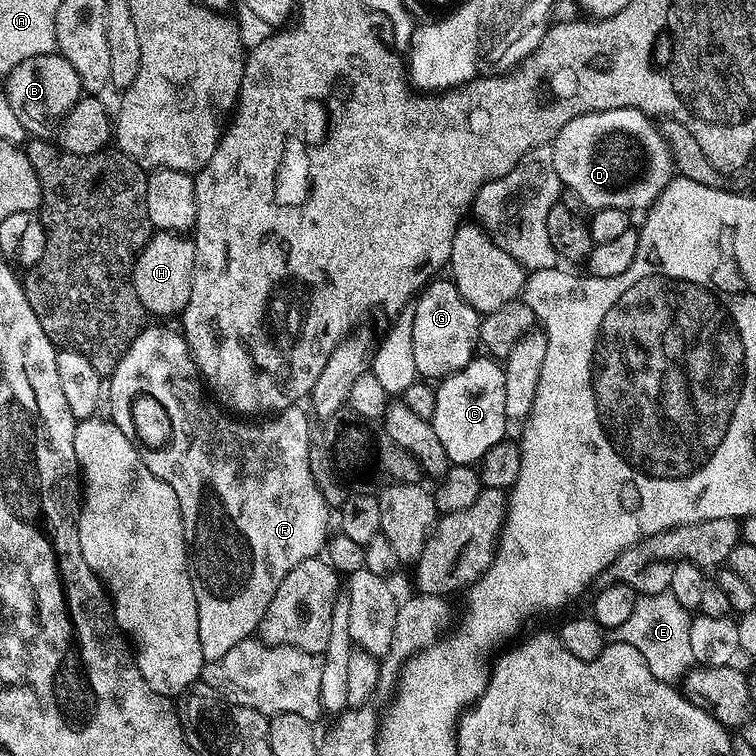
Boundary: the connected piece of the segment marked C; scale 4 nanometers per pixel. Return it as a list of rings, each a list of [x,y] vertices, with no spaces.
[[[474,358],[462,370],[445,376],[439,381],[436,388],[436,405],[431,418],[431,426],[434,434],[438,434],[438,442],[442,442],[442,450],[446,450],[449,461],[452,464],[479,465],[490,449],[505,439],[504,431],[510,427],[510,421],[506,414],[506,378],[504,369],[495,359]]]

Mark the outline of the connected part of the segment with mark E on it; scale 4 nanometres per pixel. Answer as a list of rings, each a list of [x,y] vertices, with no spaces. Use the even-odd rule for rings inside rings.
[[[652,590],[641,595],[630,618],[626,618],[622,626],[614,629],[614,636],[619,643],[634,646],[634,650],[642,654],[646,666],[650,666],[650,670],[659,680],[674,682],[683,677],[694,664],[690,650],[692,616],[671,590],[660,591]]]

